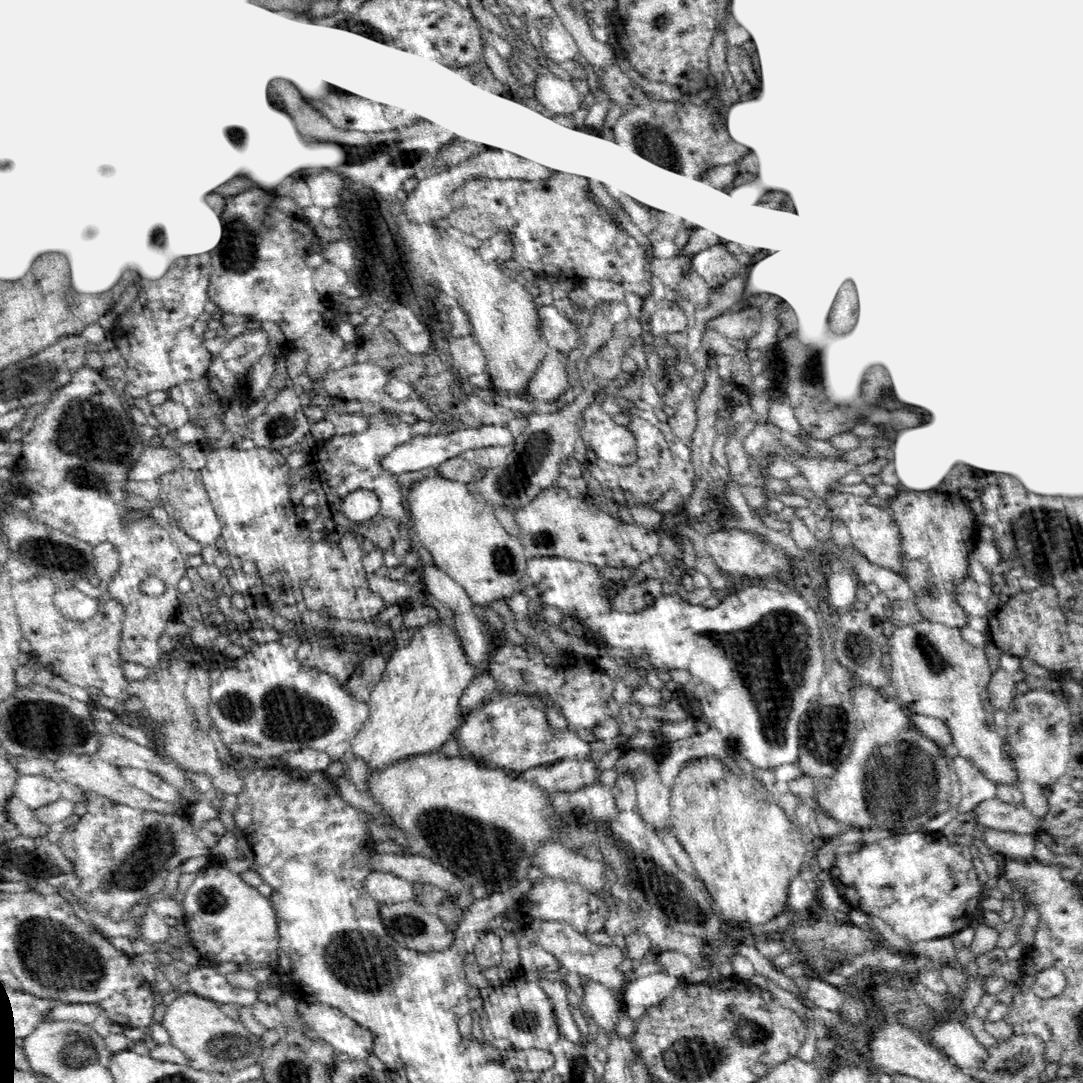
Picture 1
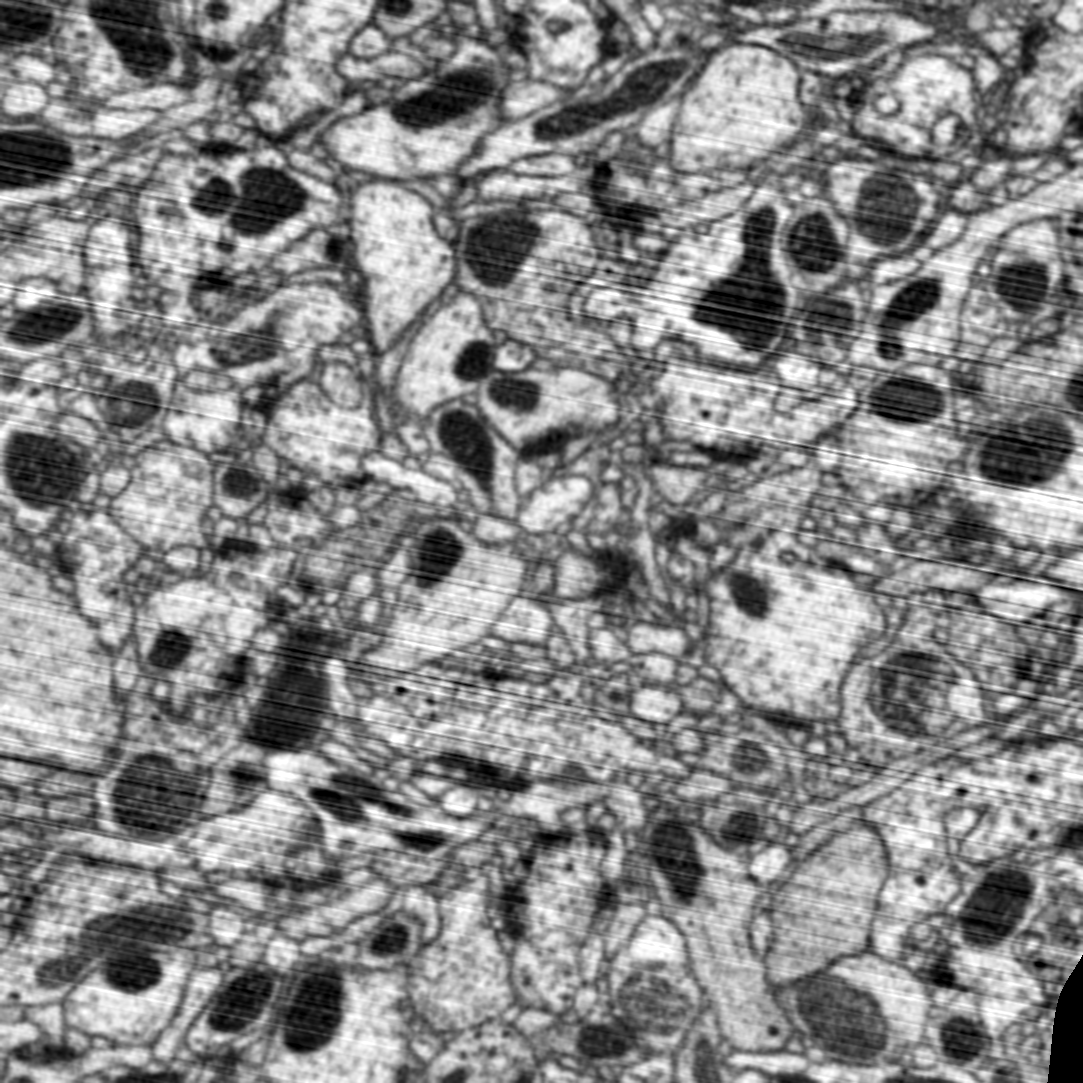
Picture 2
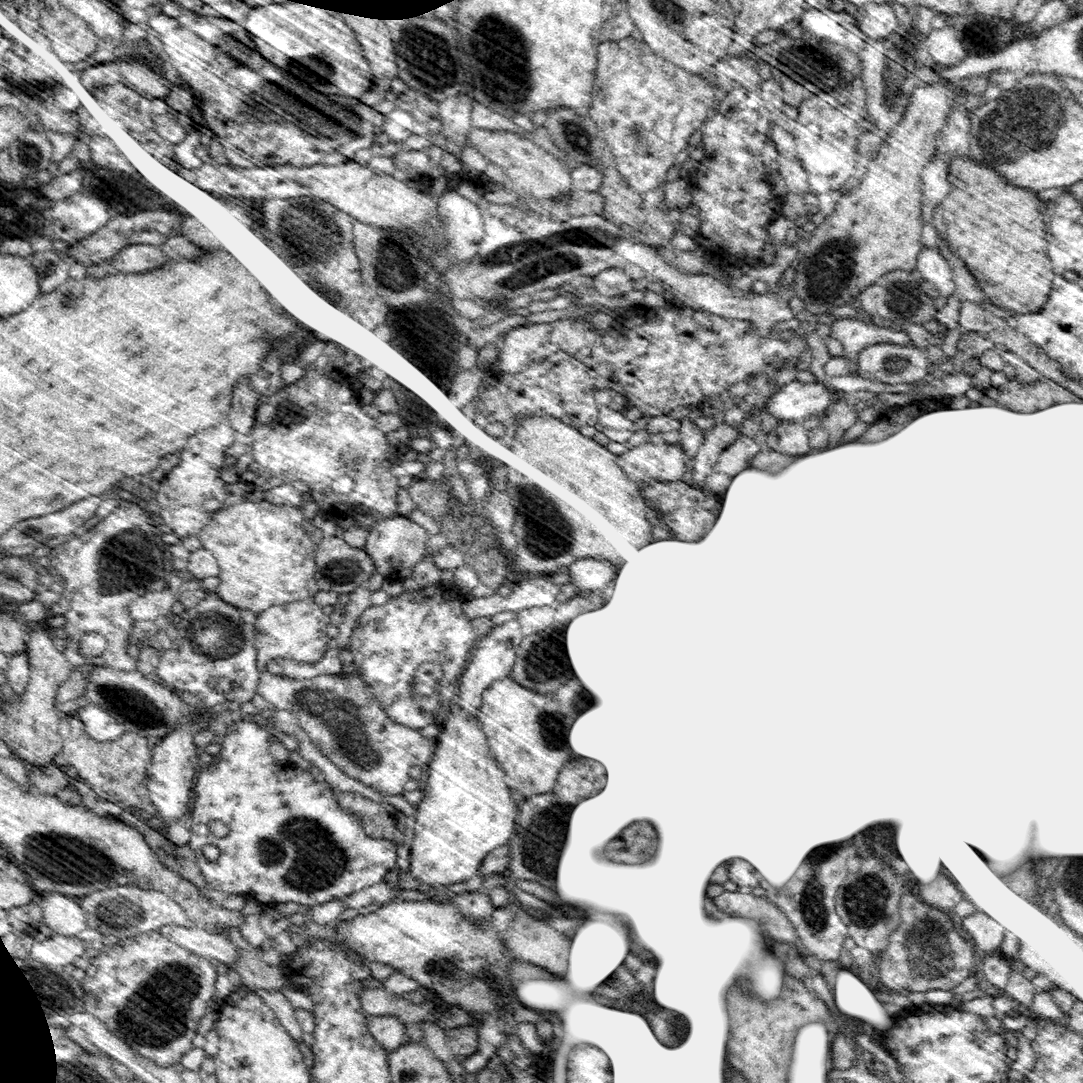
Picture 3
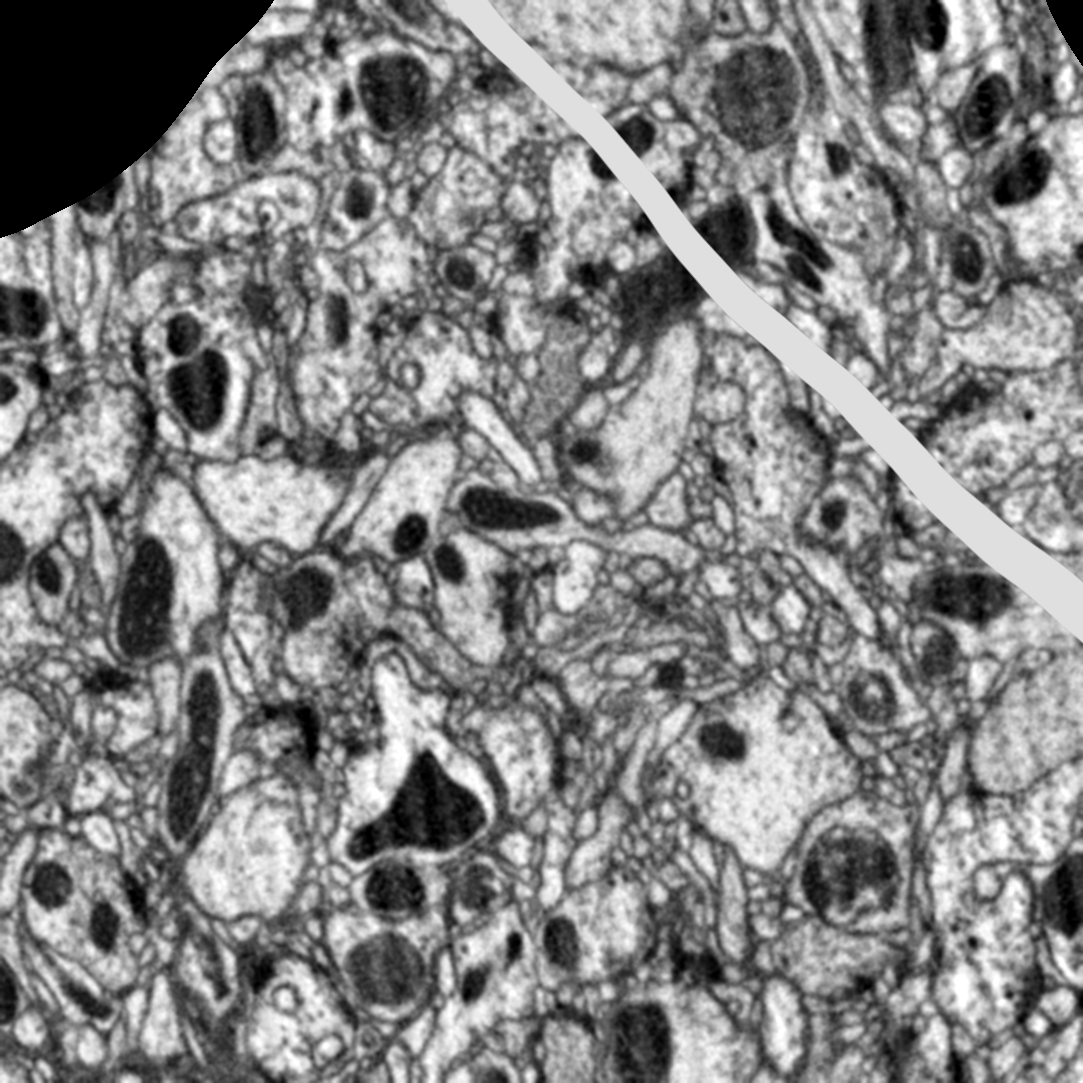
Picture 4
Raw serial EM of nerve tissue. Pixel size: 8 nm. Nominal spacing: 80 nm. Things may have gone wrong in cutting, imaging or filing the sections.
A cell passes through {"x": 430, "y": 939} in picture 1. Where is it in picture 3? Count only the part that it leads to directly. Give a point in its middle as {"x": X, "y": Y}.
{"x": 413, "y": 1067}

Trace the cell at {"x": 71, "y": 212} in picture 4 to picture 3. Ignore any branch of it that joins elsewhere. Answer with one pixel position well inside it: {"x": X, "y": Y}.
{"x": 202, "y": 943}

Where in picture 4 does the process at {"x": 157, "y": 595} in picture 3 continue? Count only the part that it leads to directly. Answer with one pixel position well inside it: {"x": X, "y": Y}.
{"x": 380, "y": 156}

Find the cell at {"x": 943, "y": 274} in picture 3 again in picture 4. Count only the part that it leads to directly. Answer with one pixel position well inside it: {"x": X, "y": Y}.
{"x": 982, "y": 672}

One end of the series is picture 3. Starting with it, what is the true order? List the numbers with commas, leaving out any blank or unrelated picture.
3, 2, 4, 1

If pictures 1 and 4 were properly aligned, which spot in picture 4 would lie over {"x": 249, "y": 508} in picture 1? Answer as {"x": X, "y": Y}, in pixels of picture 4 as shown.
{"x": 372, "y": 272}

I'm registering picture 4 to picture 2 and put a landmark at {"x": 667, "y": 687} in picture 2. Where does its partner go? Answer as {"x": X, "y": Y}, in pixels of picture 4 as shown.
{"x": 780, "y": 630}

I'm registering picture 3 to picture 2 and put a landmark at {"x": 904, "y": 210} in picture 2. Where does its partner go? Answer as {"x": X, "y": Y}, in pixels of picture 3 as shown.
{"x": 947, "y": 950}

